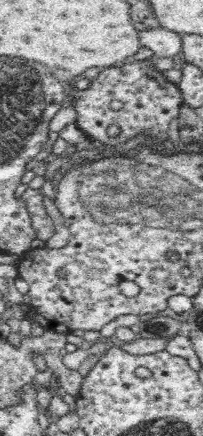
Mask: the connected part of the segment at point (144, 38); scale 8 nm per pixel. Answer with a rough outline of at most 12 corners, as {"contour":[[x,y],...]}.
{"contour":[[160,26],[139,31],[142,47],[157,58],[183,49],[181,34]]}

